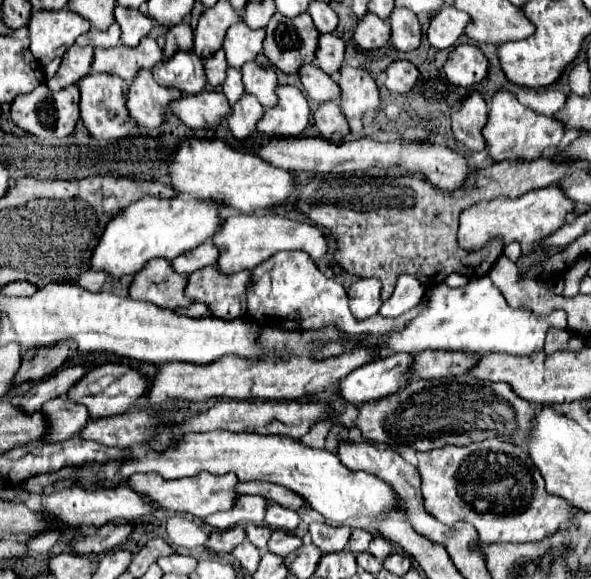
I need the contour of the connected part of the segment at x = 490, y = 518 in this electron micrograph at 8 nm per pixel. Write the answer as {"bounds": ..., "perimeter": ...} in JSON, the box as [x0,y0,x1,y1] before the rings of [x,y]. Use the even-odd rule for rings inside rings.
{"bounds":[417,440,573,542],"perimeter":[[[483,440],[471,446],[443,446],[417,454],[419,474],[421,474],[421,492],[425,498],[425,508],[439,522],[451,526],[459,520],[469,522],[479,532],[479,542],[539,542],[549,534],[555,534],[559,528],[573,522],[573,514],[563,498],[547,494],[545,482],[539,470],[533,468],[531,458],[517,446],[499,440]]]}

